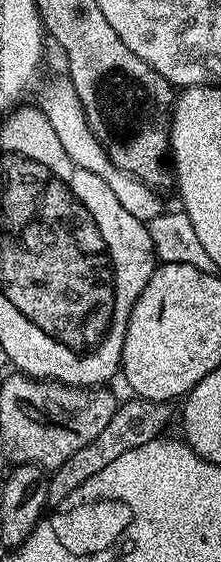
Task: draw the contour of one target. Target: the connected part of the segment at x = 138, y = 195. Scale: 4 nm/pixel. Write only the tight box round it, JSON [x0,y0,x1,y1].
[37,75,165,223]

